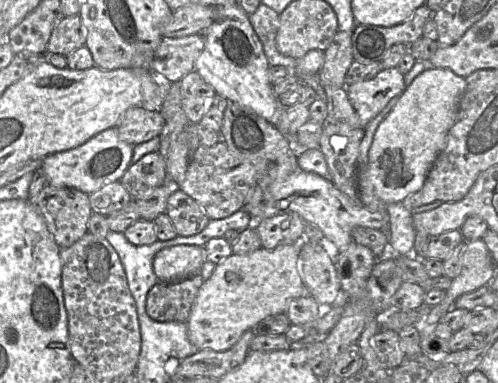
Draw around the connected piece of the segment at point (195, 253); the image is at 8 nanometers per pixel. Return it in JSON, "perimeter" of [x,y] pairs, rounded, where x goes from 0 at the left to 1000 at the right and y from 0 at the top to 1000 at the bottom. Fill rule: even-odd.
{"perimeter":[[[355,640],[317,655],[305,695],[317,739],[339,742],[400,715],[412,681],[408,645]]]}

